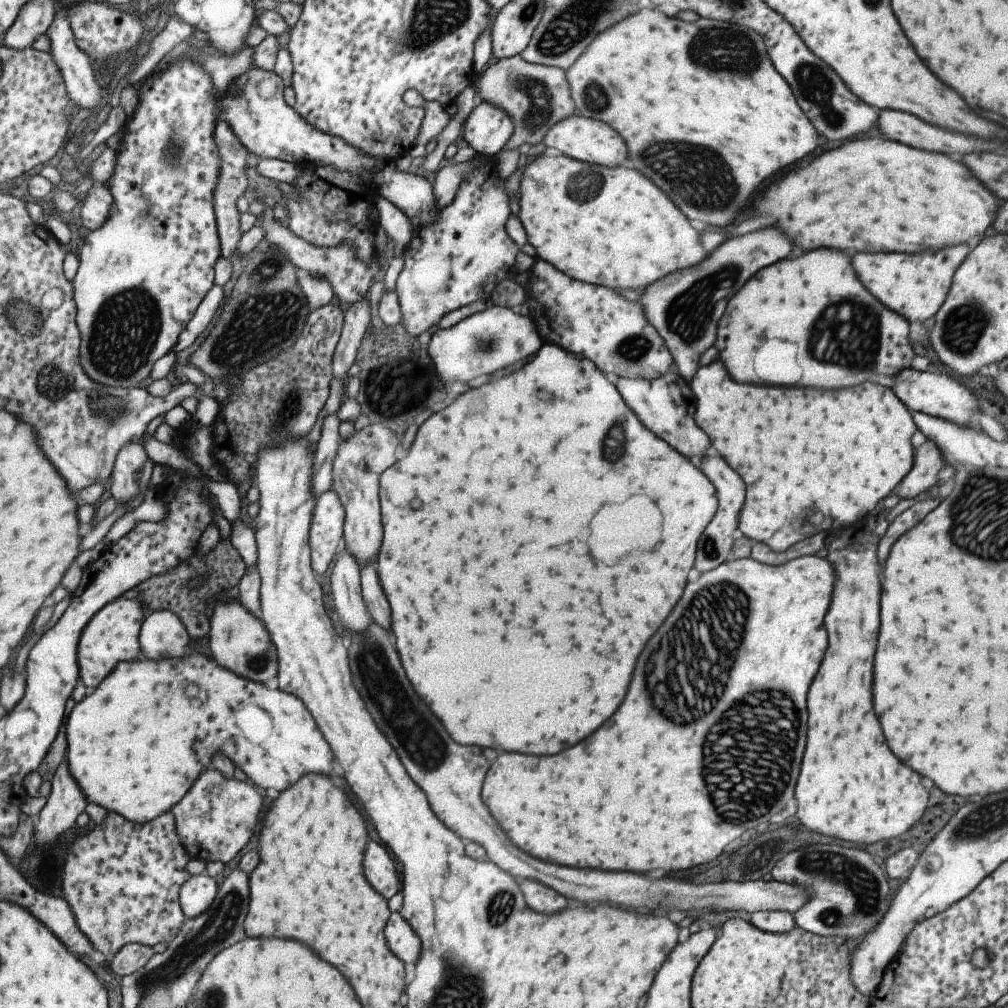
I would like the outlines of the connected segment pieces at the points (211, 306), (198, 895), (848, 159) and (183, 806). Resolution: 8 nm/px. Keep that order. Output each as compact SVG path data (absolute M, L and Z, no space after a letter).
M213 284L207 294L203 296L203 300L199 303L199 306L193 312L193 316L189 319L189 322L183 327L183 330L179 333L179 336L172 348L174 353L181 352L185 348L189 348L197 336L207 328L207 324L213 320L219 304L223 302L221 286Z
M205 872L189 878L179 889L177 898L185 919L189 920L189 918L203 914L209 904L213 902L217 890L218 886L215 884L215 880Z
M857 138L857 140L849 140L847 144L843 144L841 148L829 150L825 154L821 154L819 158L813 158L809 162L803 162L797 170L789 172L787 176L783 176L777 184L773 184L753 206L757 210L757 214L765 214L769 212L769 216L777 216L777 224L779 228L783 228L783 232L787 232L787 236L791 236L795 240L795 246L799 246L801 250L813 250L815 248L833 248L833 250L853 250L853 252L905 252L905 254L919 254L925 250L941 250L941 248L949 248L949 246L957 246L967 242L971 236L979 236L983 234L997 210L999 210L999 200L961 164L951 160L949 156L943 154L935 154L935 152L923 152L923 150L913 150L909 146L903 146L899 142L893 140L885 140L885 138Z
M211 766L207 767L199 778L191 784L185 796L170 808L175 820L177 840L185 848L190 858L202 862L231 862L241 848L251 840L255 824L261 818L261 810L266 807L268 796L250 782L241 782L235 778L225 778Z

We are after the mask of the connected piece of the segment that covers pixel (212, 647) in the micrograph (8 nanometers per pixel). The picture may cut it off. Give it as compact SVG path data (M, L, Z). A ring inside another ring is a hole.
M238 597L235 600L227 600L227 604L215 604L209 620L208 636L210 658L215 660L217 666L259 683L264 683L277 674L277 650L271 644L269 634L262 626L261 618L247 612L239 604Z

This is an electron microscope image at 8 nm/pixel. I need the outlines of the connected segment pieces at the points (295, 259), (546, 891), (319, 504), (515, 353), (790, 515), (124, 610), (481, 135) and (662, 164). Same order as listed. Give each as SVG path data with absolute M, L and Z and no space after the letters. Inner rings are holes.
M266 208L262 213L260 227L263 230L263 236L265 236L264 239L267 240L267 244L277 246L285 252L285 256L296 266L297 270L306 271L316 277L325 279L330 284L335 301L338 304L351 305L353 302L357 302L359 298L364 298L367 288L369 288L375 274L379 271L377 255L371 258L369 264L365 264L359 258L355 258L355 248L353 246L339 244L339 246L333 246L333 248L321 248L310 245L295 236L287 227L283 227L275 219L273 220L270 208Z
M523 880L521 882L521 892L523 892L523 898L527 902L527 906L533 910L533 912L539 912L539 914L553 914L553 912L559 912L567 900L553 892L551 888L535 882L535 880Z
M329 489L316 497L309 525L308 544L310 566L317 578L327 570L336 553L337 544L342 537L343 521L343 506L335 490Z
M492 305L474 313L448 329L435 331L428 343L427 356L433 361L437 378L445 384L455 380L471 380L479 374L491 374L533 356L541 348L537 328L528 315L512 312L510 308Z
M711 362L709 366L703 366L695 370L695 376L688 382L691 394L695 396L695 424L703 428L709 436L711 446L723 456L723 460L739 474L739 478L747 484L745 492L745 504L739 510L737 516L737 533L748 539L766 544L773 552L781 552L789 548L794 542L805 538L811 530L811 522L815 524L815 532L819 530L831 531L831 528L837 533L841 528L847 525L856 525L861 522L863 516L868 516L883 498L891 494L901 479L911 470L913 462L914 442L917 435L916 424L913 424L911 413L907 407L895 396L892 389L871 382L863 382L853 388L841 388L841 390L817 390L817 388L781 388L781 386L743 386L733 382L725 368L721 368L719 362Z
M118 596L113 602L108 602L93 614L93 618L85 624L79 642L77 642L77 668L79 681L88 691L98 686L116 664L131 662L139 656L137 636L143 620L143 608L133 599Z
M489 102L476 103L465 118L462 138L476 154L495 155L513 132L509 116Z
M643 10L637 12L635 16L629 16L627 20L621 20L609 32L601 32L595 42L589 44L587 52L583 52L567 70L564 71L569 96L575 104L575 114L601 120L608 124L621 136L621 140L627 146L627 158L635 170L639 170L645 178L649 178L661 192L665 192L671 202L689 218L697 220L715 228L727 228L739 214L747 210L751 204L753 196L757 194L759 188L763 188L767 182L771 182L775 176L779 176L783 170L795 166L799 160L809 156L811 150L817 148L817 132L813 130L811 122L805 118L805 114L795 102L789 85L783 77L773 68L763 38L744 27L740 27L731 21L718 21L715 19L704 19L699 17L693 22L681 22L675 18L667 18L655 10ZM697 162L713 162L713 164L697 164Z

